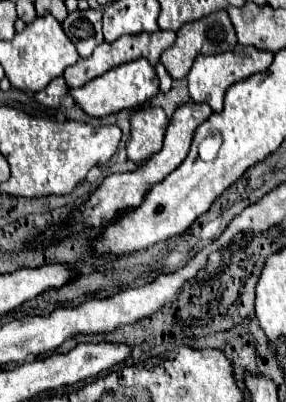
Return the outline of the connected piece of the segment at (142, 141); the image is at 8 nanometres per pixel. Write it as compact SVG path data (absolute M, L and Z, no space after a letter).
M159 107L139 109L131 117L131 139L127 143L127 157L143 163L163 147L163 135L169 125L167 115Z

